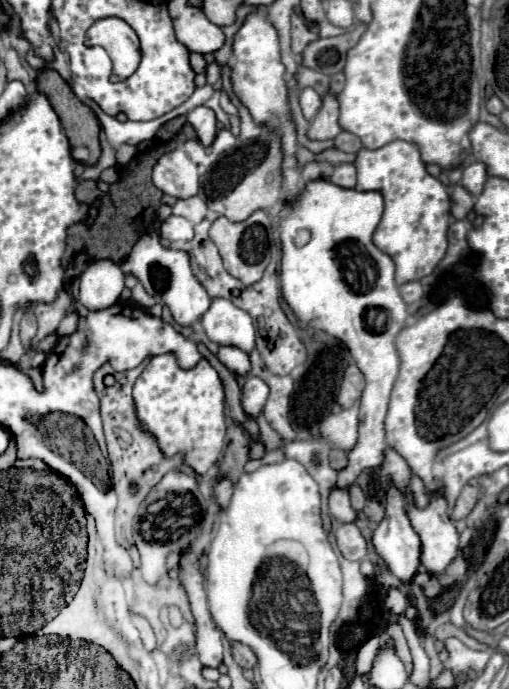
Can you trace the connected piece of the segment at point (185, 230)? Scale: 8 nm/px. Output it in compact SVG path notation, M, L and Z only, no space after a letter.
M169 216L161 222L161 238L165 240L191 240L193 238L193 224L181 216Z

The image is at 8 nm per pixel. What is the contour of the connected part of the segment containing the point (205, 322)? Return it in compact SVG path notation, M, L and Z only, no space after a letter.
M213 298L209 310L199 318L207 336L217 344L231 344L245 352L255 348L255 328L247 312L225 298Z

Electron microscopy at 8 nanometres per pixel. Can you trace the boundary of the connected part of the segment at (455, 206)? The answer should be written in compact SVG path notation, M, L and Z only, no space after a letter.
M455 186L451 192L451 214L455 220L463 220L473 210L473 196L463 186Z

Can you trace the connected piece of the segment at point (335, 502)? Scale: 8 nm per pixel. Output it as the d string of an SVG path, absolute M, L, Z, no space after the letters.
M333 486L331 494L329 494L329 512L339 522L353 522L355 520L355 510L351 508L349 488L337 488L337 486Z

